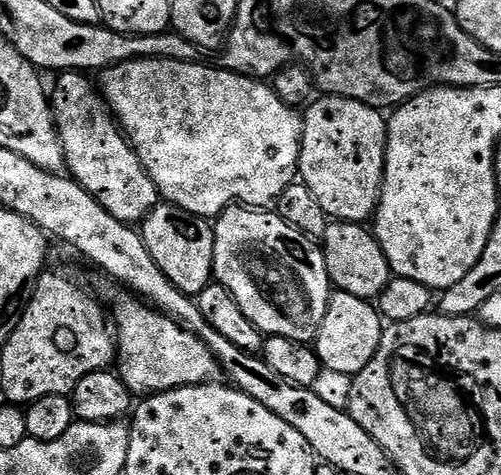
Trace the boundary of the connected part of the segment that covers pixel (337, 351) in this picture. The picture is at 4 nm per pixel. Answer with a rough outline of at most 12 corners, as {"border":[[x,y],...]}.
{"border":[[334,291],[312,348],[353,375],[376,355],[382,314]]}

